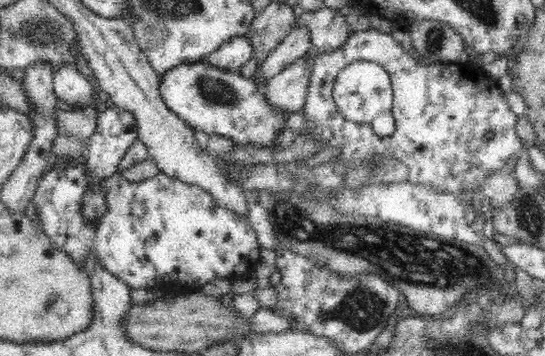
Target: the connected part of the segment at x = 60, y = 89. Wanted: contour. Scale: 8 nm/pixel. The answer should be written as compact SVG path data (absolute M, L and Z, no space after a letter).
M63 65L54 72L54 90L57 98L64 99L67 104L75 107L84 107L93 104L93 87L81 72L74 66Z

